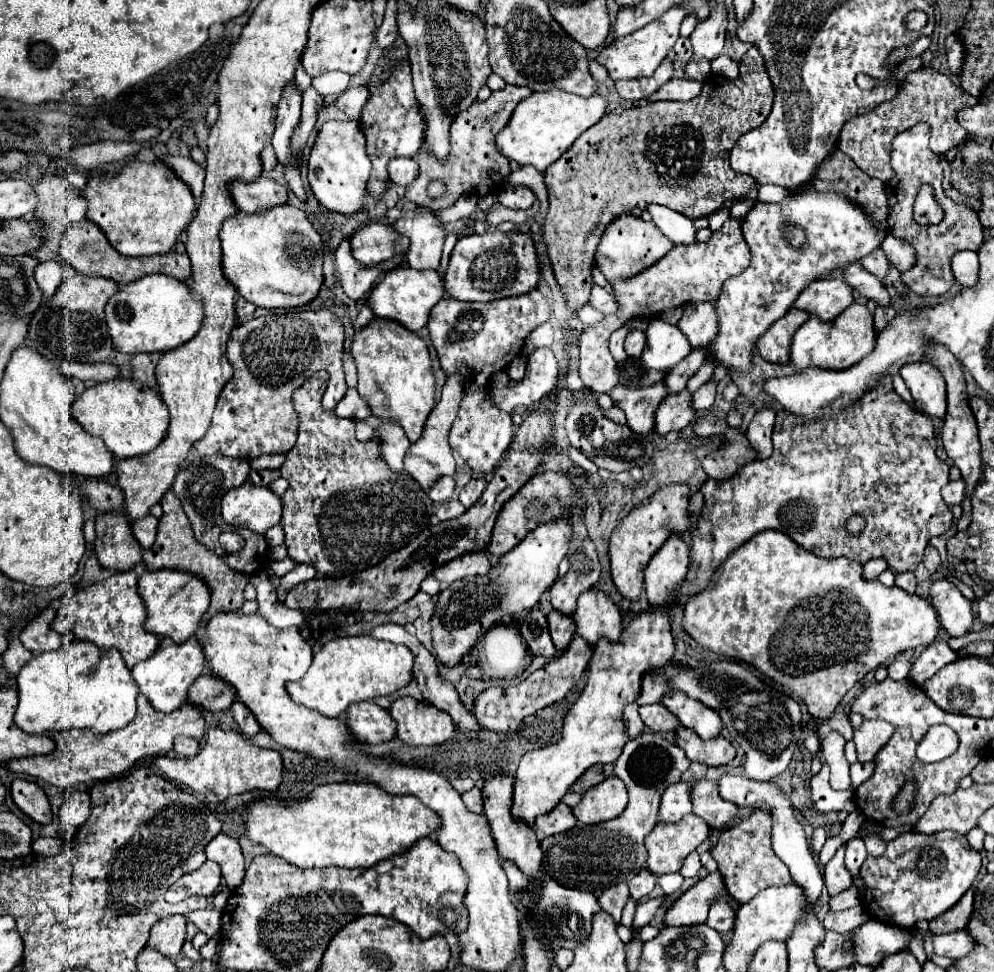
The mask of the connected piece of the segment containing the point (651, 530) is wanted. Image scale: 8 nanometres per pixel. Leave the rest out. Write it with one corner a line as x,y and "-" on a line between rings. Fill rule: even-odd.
667,485
661,487
647,503
629,511
625,519
619,521
611,539
609,539
609,561
611,561
611,577
617,591
625,599
637,599
643,589
643,569
647,567
653,553
665,543
671,533
683,533
689,525
687,515
689,489
687,485

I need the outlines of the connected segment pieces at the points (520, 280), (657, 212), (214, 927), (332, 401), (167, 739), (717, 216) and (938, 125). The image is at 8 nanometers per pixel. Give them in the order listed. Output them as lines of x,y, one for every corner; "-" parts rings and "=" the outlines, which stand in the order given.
489,229
481,235
473,233
457,241
445,271
445,289
459,301
495,301
527,295
537,287
539,277
537,249
529,233
501,233
497,229
=
649,205
647,207
651,221
661,229
661,233
665,237
671,239
671,243
675,245
691,245
695,243
695,225
689,217
673,211
673,209
665,209
661,205
=
201,909
201,911
189,913
187,921
195,923
201,933
205,933
209,939
213,939
219,933
219,921
221,921
219,917
221,917
221,913
215,909
=
327,309
249,319
231,331
227,359
235,373
219,393
207,433
193,443
201,457
227,455
249,461
261,455
289,453
299,427
293,407
295,389
323,369
331,375
323,395
325,409
333,409
347,391
343,377
343,323
=
139,695
137,715
133,723
121,731
111,731
109,735
97,735
91,729
85,731
53,731
49,737
57,743
51,755
31,756
17,761
9,761
7,767
15,773
27,773
31,777
41,777
47,783
69,789
77,785
89,785
93,781
103,781
129,771
139,759
165,755
173,749
173,739
177,735
201,739
205,733
205,711
193,703
183,703
171,713
159,713
151,707
145,695
=
723,207
723,209
715,211
713,215
709,215
709,227
711,227
713,231
717,231
727,219
729,219
729,207
=
923,67
917,71
911,71
907,79
901,83
901,91
895,95
895,99
885,101
871,109
869,113
857,115
845,123
845,129
841,129
839,135
839,149
853,159
853,163
865,171
869,177
887,181
893,173
889,167
889,143
893,137
919,121
927,123
931,129
931,151
945,155
953,147
963,147
967,139
967,131
957,123
957,113
965,107
973,107
977,103
977,97
971,97
965,93
957,83
953,83
947,75
939,73
933,67

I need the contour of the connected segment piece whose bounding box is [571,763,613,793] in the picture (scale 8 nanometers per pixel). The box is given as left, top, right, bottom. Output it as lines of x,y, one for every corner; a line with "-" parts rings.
605,763
605,765
597,765
597,767
589,767
589,771
585,771
585,775
581,775
581,779
577,779
577,783
573,783
571,791
575,793
585,793
589,787
605,781
607,777
613,775
613,763

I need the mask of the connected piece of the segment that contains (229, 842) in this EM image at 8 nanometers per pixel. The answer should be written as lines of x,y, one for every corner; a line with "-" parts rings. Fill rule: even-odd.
219,833
207,845
205,853
207,853
209,861
219,863
223,879
225,879
225,883
227,883
229,889
235,889
235,887
241,885
245,865
243,865
243,853
241,853
241,847
239,847
237,839

